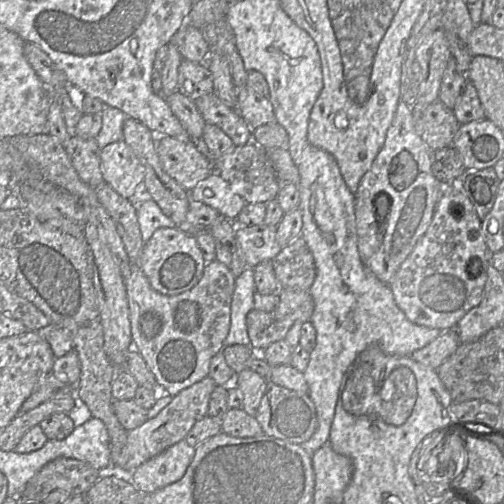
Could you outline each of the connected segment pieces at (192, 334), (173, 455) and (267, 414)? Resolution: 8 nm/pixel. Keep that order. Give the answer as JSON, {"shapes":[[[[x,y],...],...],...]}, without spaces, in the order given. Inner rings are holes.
{"shapes":[[[[215,260],[205,265],[201,279],[192,289],[176,296],[166,296],[152,288],[138,265],[131,264],[125,287],[133,348],[140,353],[155,376],[159,393],[175,396],[208,377],[211,359],[225,347],[224,340],[230,328],[235,279],[229,267]]],[[[182,440],[137,467],[131,483],[143,495],[153,493],[181,479],[195,454]]],[[[270,381],[266,383],[265,393],[255,417],[262,428],[262,434],[294,444],[309,440],[317,427],[315,406],[308,394],[289,390]]]]}

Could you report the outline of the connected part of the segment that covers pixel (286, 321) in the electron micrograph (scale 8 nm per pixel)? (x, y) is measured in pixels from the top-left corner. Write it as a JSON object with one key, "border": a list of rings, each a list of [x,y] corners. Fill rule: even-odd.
{"border":[[[278,290],[279,303],[270,312],[253,309],[246,316],[250,347],[262,352],[270,344],[285,339],[295,323],[310,322],[314,301],[309,290]]]}

